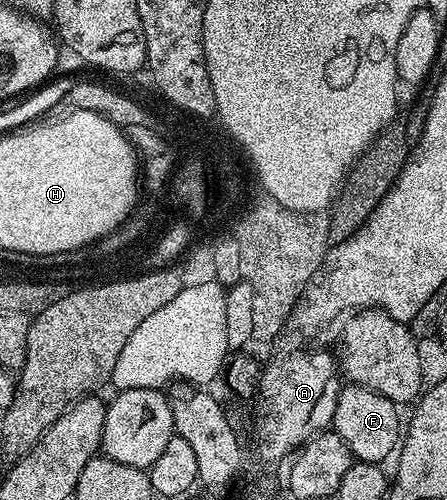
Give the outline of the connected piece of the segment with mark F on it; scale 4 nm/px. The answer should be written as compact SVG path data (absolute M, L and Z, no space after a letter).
M343 386L338 392L336 413L332 430L342 438L344 445L360 463L385 464L385 459L395 454L400 443L400 423L398 427L399 404L367 387Z

